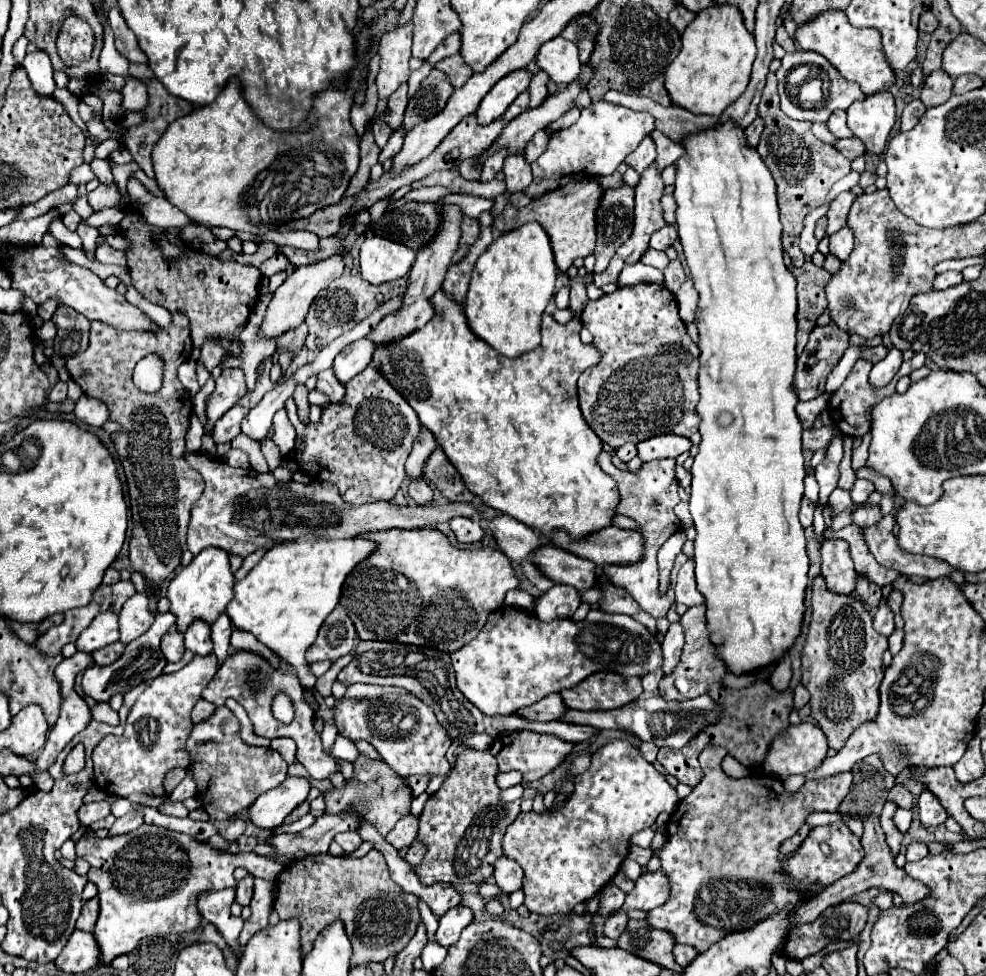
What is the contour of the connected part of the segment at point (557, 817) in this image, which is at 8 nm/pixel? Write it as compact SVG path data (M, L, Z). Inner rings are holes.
M617 739L595 751L591 757L591 767L575 777L575 791L565 805L545 813L521 813L505 833L505 855L515 857L515 861L519 861L521 869L525 871L523 891L527 909L541 915L565 915L571 913L577 903L585 903L595 893L599 893L619 871L623 859L627 857L631 837L637 831L651 827L659 813L673 813L677 807L675 797L675 787L671 787L667 779L651 763L647 763L639 749L629 741Z

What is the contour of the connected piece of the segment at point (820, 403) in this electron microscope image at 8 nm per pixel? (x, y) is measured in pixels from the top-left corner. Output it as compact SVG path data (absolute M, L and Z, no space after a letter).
M823 393L819 395L817 399L813 401L807 401L807 403L797 403L797 413L799 413L799 419L803 423L803 429L811 429L813 427L813 421L817 417L817 413L821 413L823 409L829 407L829 395Z

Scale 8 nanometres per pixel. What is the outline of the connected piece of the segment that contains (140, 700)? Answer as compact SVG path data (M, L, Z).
M215 655L207 657L193 657L191 663L187 663L183 669L171 673L171 675L159 675L151 681L151 685L137 697L135 705L131 707L131 713L127 717L125 733L123 735L107 735L93 751L93 771L95 771L95 785L105 791L107 795L127 795L127 793L145 793L153 797L165 797L165 777L175 767L189 767L189 751L185 749L185 741L189 739L189 733L193 729L191 723L191 709L201 699L201 691L207 687L211 677L217 673L217 661Z

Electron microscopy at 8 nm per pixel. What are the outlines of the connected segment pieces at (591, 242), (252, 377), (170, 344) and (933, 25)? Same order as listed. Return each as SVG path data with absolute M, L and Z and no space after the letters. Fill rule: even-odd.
M595 179L571 181L543 197L533 199L527 207L515 209L513 213L511 213L511 205L507 205L505 211L493 221L493 231L497 229L499 233L507 233L529 221L537 221L539 225L543 225L545 233L549 235L557 269L561 273L567 273L567 269L573 265L577 257L587 257L595 249L595 209L599 203L599 193L601 187Z
M271 293L261 295L253 307L253 317L249 317L249 323L245 329L239 333L239 341L241 341L241 357L235 359L223 359L220 363L222 369L240 368L245 373L245 383L247 383L247 391L251 393L255 389L255 381L257 381L257 365L263 359L273 355L275 349L275 341L263 341L257 333L261 319L267 311L267 303L271 301Z
M173 313L173 323L165 329L159 329L159 333L119 333L111 329L109 325L103 325L99 321L91 323L91 337L89 337L89 349L81 355L71 357L65 367L71 375L71 379L83 389L85 395L95 397L103 401L109 409L109 421L115 421L123 427L121 433L113 433L111 441L115 445L115 451L119 455L119 461L125 469L125 477L129 483L129 497L131 497L131 517L133 517L133 533L129 541L129 559L131 569L139 571L147 577L147 591L159 591L159 585L165 577L169 577L175 567L181 561L181 553L185 551L185 539L187 539L187 521L189 521L189 509L191 505L201 497L203 493L203 479L201 475L183 461L185 451L185 433L189 427L189 415L193 409L191 395L177 379L177 367L189 359L191 355L191 337L189 337L189 321L183 313ZM157 353L163 359L163 385L157 393L143 393L133 385L133 369L137 361L143 357Z
M927 11L927 13L923 13L923 17L921 17L921 21L919 21L919 31L923 31L923 33L933 33L933 31L937 29L937 25L939 25L939 21L935 19L935 15L933 15L931 11Z

